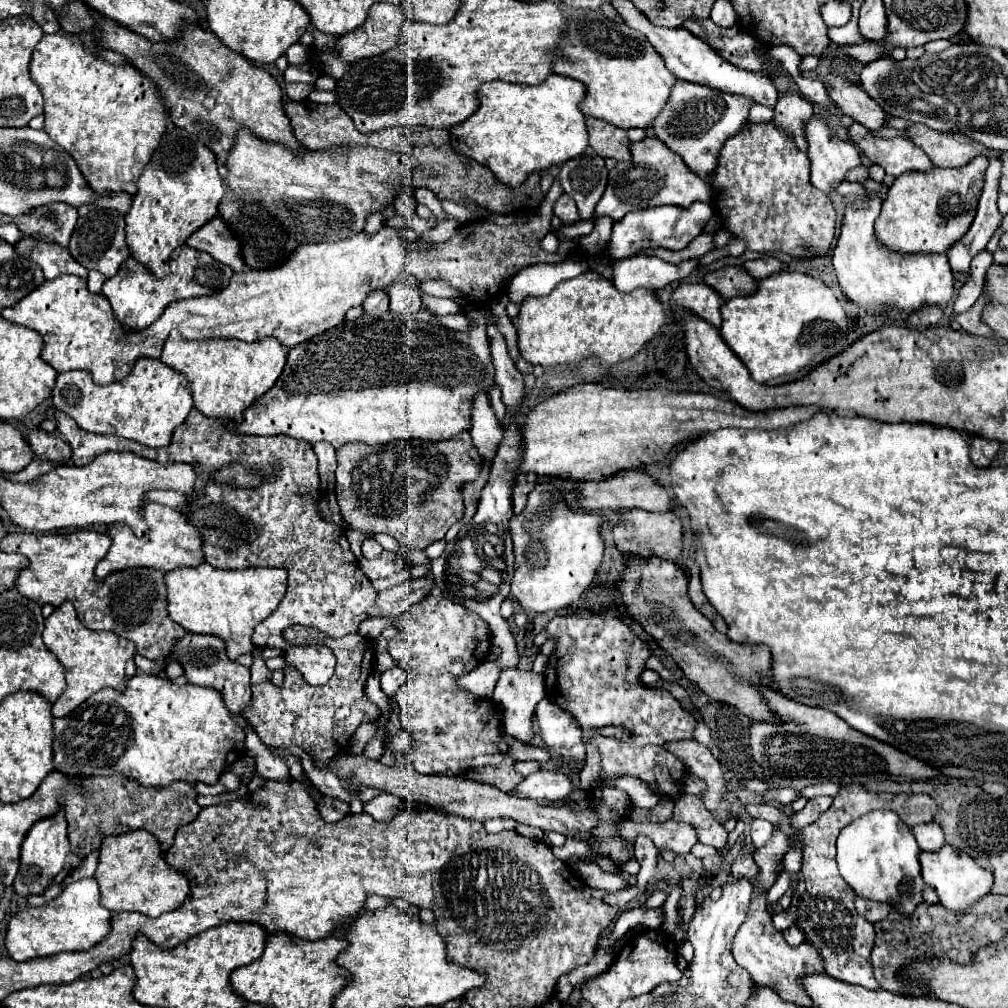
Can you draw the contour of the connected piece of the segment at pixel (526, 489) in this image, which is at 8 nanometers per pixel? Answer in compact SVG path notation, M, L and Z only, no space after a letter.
M520 473L518 483L514 485L514 513L518 515L526 507L526 497L534 489L538 481L536 473Z

